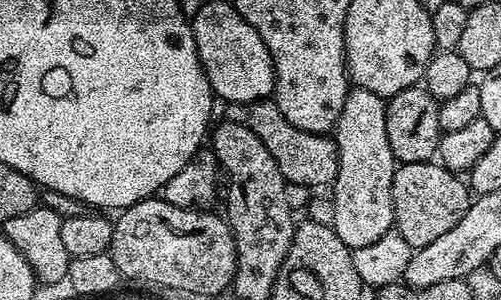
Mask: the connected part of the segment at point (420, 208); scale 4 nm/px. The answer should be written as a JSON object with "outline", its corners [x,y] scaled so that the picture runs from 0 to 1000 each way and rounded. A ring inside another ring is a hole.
{"outline":[[[878,537],[802,540],[784,570],[784,747],[788,777],[804,787],[824,833],[876,800],[924,733],[940,670],[940,633],[910,577],[882,553]]]}

